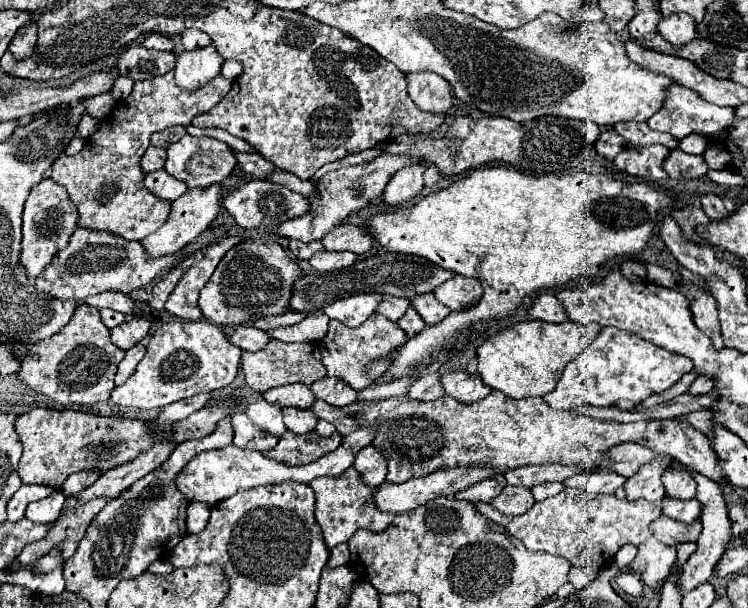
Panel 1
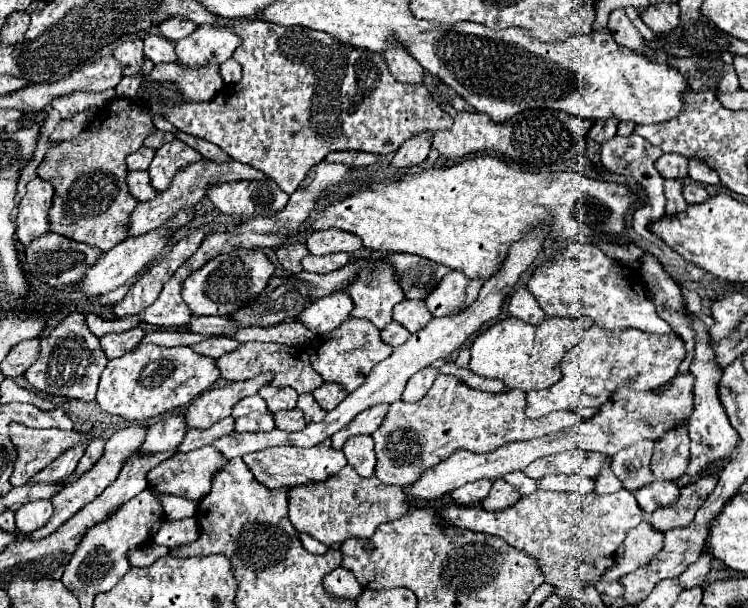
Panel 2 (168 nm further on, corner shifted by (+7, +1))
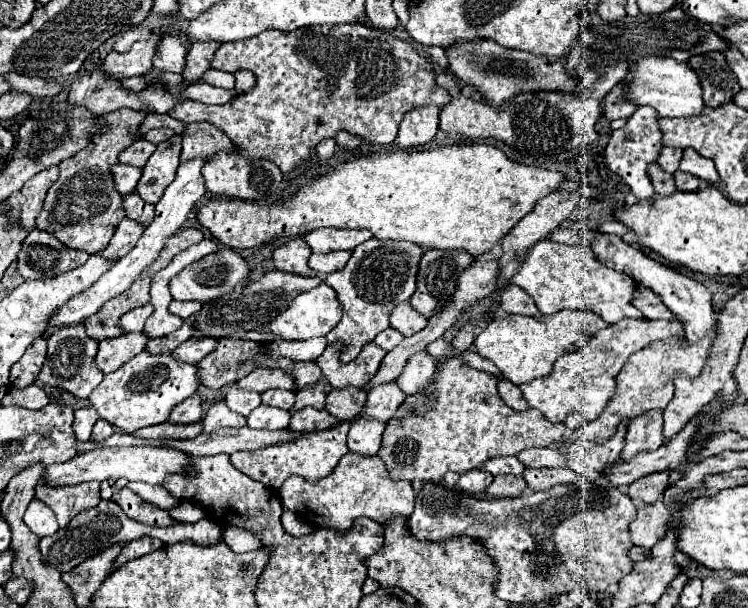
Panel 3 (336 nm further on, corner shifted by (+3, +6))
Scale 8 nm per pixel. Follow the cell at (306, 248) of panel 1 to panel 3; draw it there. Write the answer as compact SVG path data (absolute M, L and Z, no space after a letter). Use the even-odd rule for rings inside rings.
M295 237L273 251L273 265L279 271L287 271L303 277L307 275L315 277L317 273L307 265L309 255L311 255L311 249L307 247L307 243L301 237Z

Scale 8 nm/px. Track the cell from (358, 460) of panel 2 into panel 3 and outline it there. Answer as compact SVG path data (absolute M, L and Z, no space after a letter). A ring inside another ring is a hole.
M359 417L351 423L347 445L351 453L359 455L377 455L381 447L381 435L385 431L385 423L371 419L371 417Z

